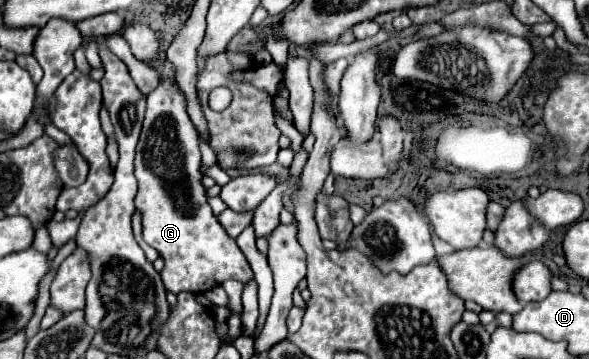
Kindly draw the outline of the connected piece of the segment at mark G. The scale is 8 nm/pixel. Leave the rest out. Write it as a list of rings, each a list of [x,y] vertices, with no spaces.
[[[161,82],[147,94],[147,110],[135,156],[135,178],[139,182],[135,206],[143,214],[143,238],[165,260],[161,280],[169,292],[189,290],[203,294],[229,278],[243,284],[253,278],[243,252],[219,224],[207,202],[207,188],[201,184],[197,132],[187,116],[183,94],[167,82]]]

